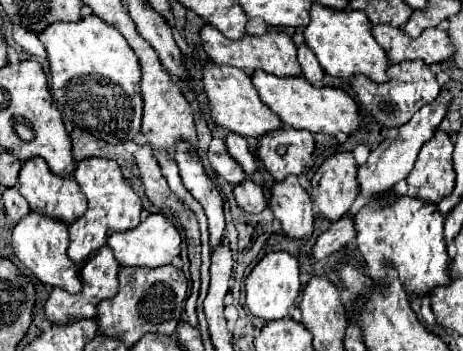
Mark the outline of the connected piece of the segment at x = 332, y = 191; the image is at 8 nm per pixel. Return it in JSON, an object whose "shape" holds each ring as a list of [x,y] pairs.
{"shape":[[[350,152],[334,154],[324,160],[312,178],[312,200],[318,216],[336,222],[356,200],[360,186],[356,180],[356,160]]]}

